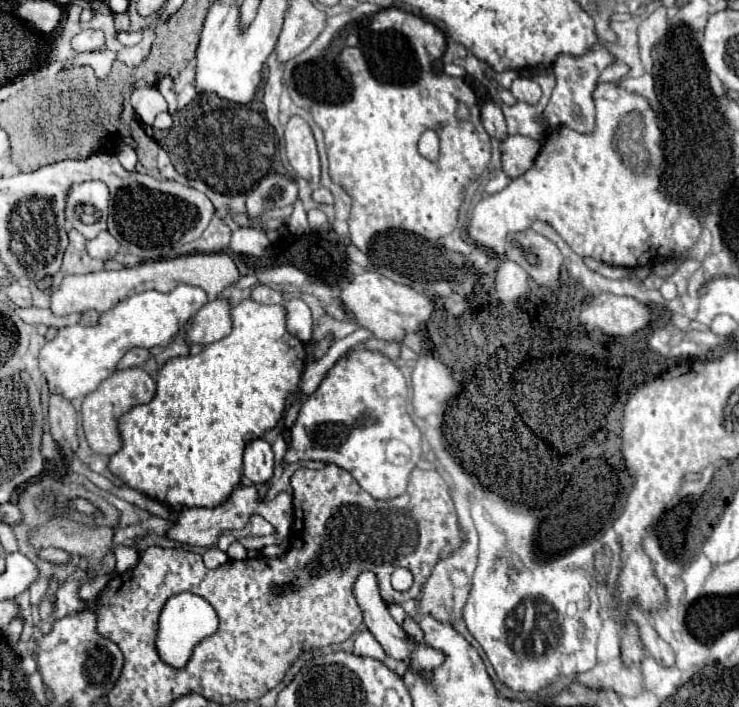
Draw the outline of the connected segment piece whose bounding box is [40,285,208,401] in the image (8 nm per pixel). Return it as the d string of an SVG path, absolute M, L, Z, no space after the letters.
M178 285L170 293L144 291L120 301L114 309L100 315L98 325L72 325L58 331L40 351L40 371L48 383L50 393L60 393L68 401L86 397L104 379L116 371L116 363L132 347L168 345L178 329L188 323L196 311L206 303L206 293L200 287Z

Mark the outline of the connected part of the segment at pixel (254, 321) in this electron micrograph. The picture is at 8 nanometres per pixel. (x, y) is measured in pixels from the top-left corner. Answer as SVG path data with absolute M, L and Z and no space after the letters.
M244 299L242 303L238 303L238 305L234 305L230 309L230 317L232 317L232 331L224 339L220 339L220 341L216 341L212 345L206 345L194 357L176 357L176 359L168 361L158 373L156 397L148 405L138 405L138 407L130 409L128 413L124 413L120 417L122 449L110 457L110 471L116 477L120 477L124 485L142 491L146 497L156 499L156 501L172 507L174 511L178 511L182 507L192 507L192 505L196 505L196 507L200 507L200 505L216 507L216 505L224 503L230 497L230 493L240 483L244 447L250 441L254 441L258 437L264 437L270 429L274 429L278 425L278 419L282 419L286 397L290 393L298 393L300 391L300 377L302 377L302 371L304 371L304 365L306 365L306 347L304 347L304 343L300 339L296 339L294 335L288 333L288 329L286 329L286 309L282 305L262 305L262 303L256 303L252 299Z

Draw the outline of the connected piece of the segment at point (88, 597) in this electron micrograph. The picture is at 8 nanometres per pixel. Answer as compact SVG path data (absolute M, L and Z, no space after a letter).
M102 575L102 577L96 577L94 581L82 585L82 587L80 587L80 597L82 597L82 601L84 601L84 603L96 601L96 597L102 593L102 589L108 585L110 579L112 579L110 575Z

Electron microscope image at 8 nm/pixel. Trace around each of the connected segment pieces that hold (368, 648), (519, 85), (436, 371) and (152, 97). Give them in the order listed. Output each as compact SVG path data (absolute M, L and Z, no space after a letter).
M362 631L362 635L356 637L356 641L354 641L354 655L370 657L370 659L376 659L380 663L386 661L386 653L384 653L382 645L372 637L370 631Z
M518 77L518 79L514 79L510 91L512 91L512 95L514 95L518 101L524 101L524 103L528 103L528 105L536 105L536 103L540 101L540 97L542 97L542 91L540 91L538 83L534 83L534 81L528 79L528 77Z
M424 353L412 371L412 387L414 413L424 419L446 409L446 403L460 391L460 379L442 361L436 361L432 353Z
M150 87L134 91L130 103L132 103L134 111L140 115L144 125L152 125L154 117L158 113L166 111L166 99L162 97L162 93L158 89L150 89Z

